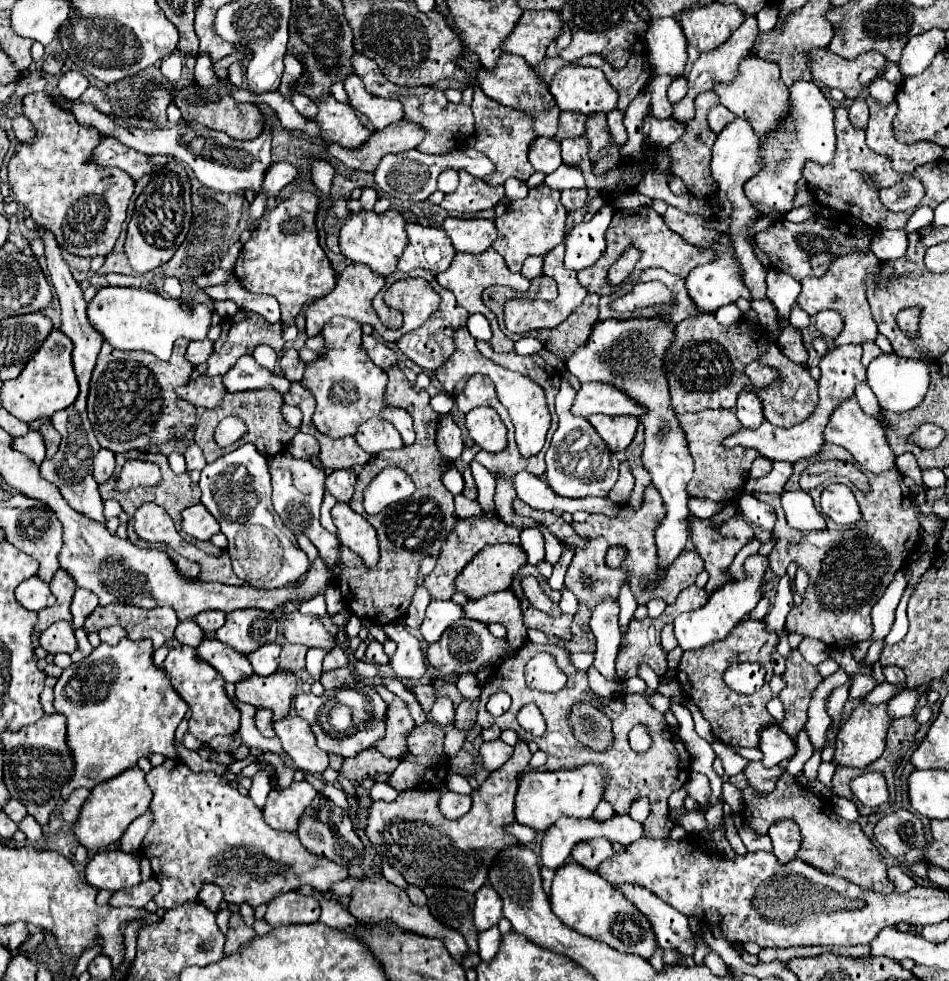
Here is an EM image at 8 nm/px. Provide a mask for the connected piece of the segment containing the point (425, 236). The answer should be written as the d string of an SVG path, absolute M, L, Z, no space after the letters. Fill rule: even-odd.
M407 223L407 247L397 261L397 269L407 273L417 267L437 275L445 271L455 255L455 247L439 227L425 227L419 223Z

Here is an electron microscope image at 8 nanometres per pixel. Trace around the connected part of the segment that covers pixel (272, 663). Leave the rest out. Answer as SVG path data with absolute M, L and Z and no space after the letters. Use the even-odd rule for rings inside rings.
M267 643L263 647L259 647L257 651L249 653L247 659L253 667L253 671L261 677L265 675L271 675L273 671L279 669L279 653L281 653L281 647L277 643Z

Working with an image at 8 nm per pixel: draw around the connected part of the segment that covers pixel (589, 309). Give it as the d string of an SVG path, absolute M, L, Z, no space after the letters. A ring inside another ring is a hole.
M589 293L583 303L559 327L555 327L555 329L543 329L543 331L533 331L529 335L533 335L535 339L539 339L545 345L545 349L549 349L557 357L569 359L577 347L583 347L587 343L587 339L591 335L591 329L593 329L593 325L597 321L597 315L599 315L599 295L591 295Z

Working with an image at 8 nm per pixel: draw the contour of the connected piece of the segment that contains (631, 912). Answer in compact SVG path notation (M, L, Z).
M567 863L559 867L555 871L549 899L553 903L553 913L557 913L557 917L565 925L579 931L581 935L607 943L619 953L639 955L643 959L653 957L657 941L649 919L641 911L637 911L637 907L617 887L609 885L595 871L589 871L577 863Z

